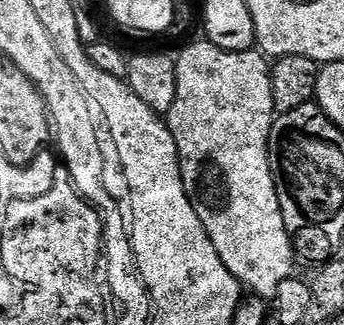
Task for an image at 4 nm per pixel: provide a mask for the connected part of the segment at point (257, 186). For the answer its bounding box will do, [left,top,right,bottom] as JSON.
[166,39,294,299]

